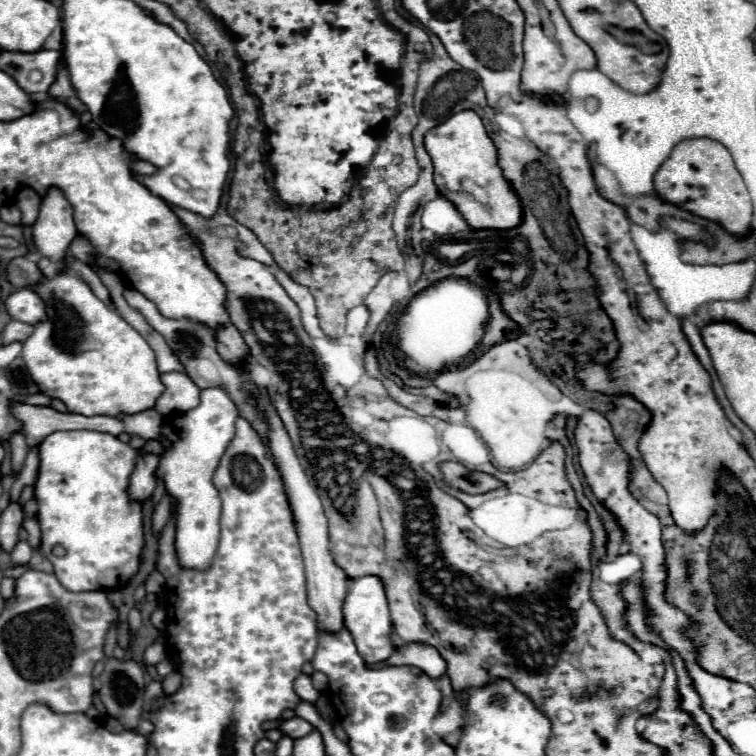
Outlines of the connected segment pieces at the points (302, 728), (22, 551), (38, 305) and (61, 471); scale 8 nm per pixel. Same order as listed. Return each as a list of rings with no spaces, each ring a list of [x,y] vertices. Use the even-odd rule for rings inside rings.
[[[294,716],[294,718],[282,722],[282,732],[296,740],[296,738],[302,738],[302,736],[308,736],[310,732],[314,732],[314,726],[310,722],[306,722],[304,718]]]
[[[18,542],[14,546],[14,550],[12,550],[12,562],[14,562],[14,566],[28,564],[30,556],[32,556],[32,548],[28,546],[28,542]]]
[[[30,288],[16,290],[14,294],[8,296],[8,300],[4,304],[6,304],[8,314],[14,320],[20,320],[26,324],[38,324],[38,322],[42,322],[42,318],[46,318],[46,304]]]
[[[68,430],[68,432],[54,432],[48,434],[40,446],[40,470],[38,470],[38,478],[34,484],[34,498],[38,502],[38,522],[40,522],[40,530],[42,530],[42,546],[40,552],[54,564],[54,574],[56,578],[62,582],[62,586],[66,586],[66,590],[70,592],[84,592],[84,590],[122,590],[128,586],[130,578],[138,572],[140,566],[140,556],[142,556],[142,548],[144,548],[144,524],[142,524],[142,502],[130,502],[130,496],[126,494],[126,486],[130,480],[130,474],[134,472],[136,466],[136,458],[138,458],[138,450],[134,450],[130,444],[124,444],[122,440],[118,440],[112,434],[104,434],[104,432],[92,432],[92,430]],[[54,546],[62,546],[66,550],[64,556],[54,556],[52,548]]]

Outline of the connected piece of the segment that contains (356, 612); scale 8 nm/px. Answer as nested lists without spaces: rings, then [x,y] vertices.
[[[362,576],[354,580],[354,586],[350,588],[346,602],[344,602],[344,624],[352,632],[356,648],[368,664],[384,662],[394,652],[394,644],[390,640],[392,620],[388,612],[384,584],[378,576]]]

